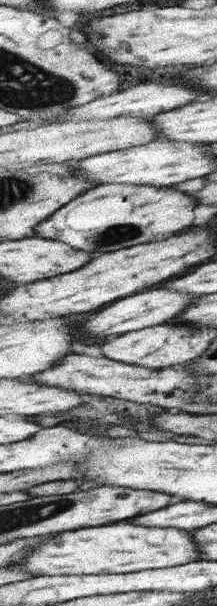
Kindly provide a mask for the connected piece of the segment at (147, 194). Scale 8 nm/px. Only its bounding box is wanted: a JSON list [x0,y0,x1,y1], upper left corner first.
[37,184,197,253]

